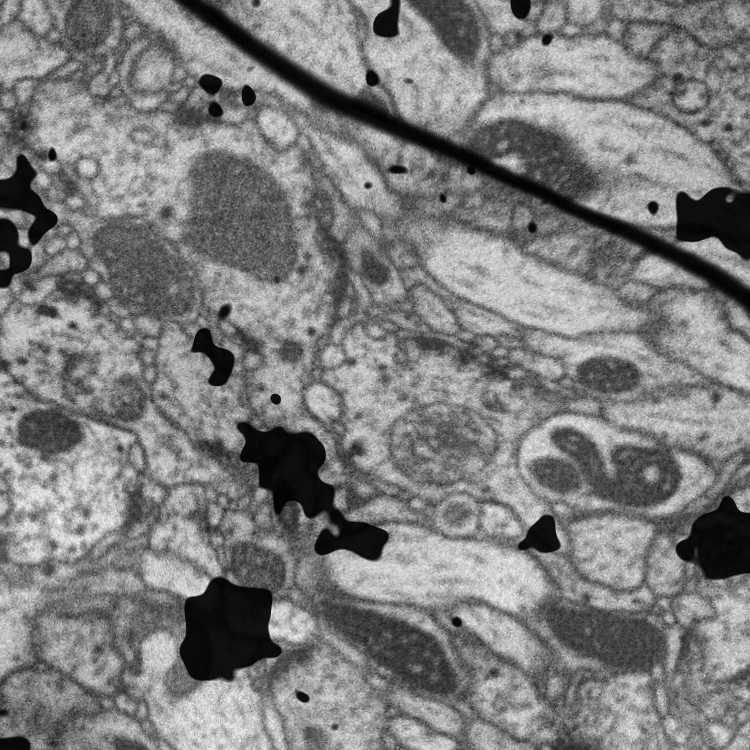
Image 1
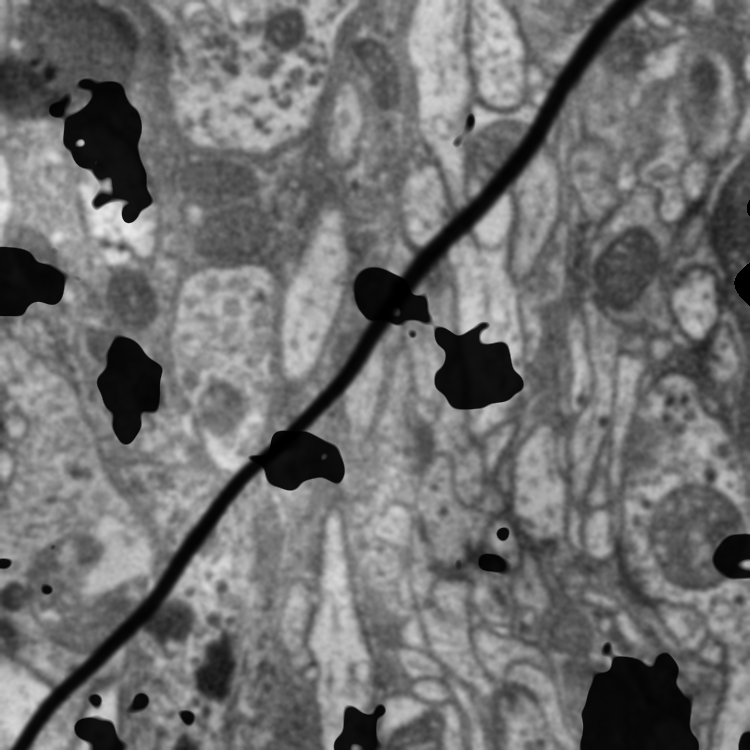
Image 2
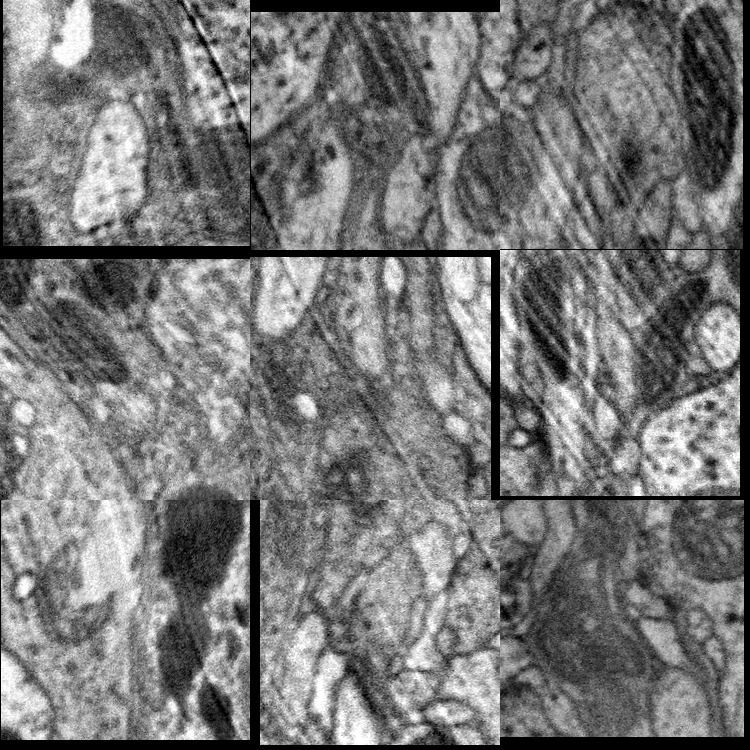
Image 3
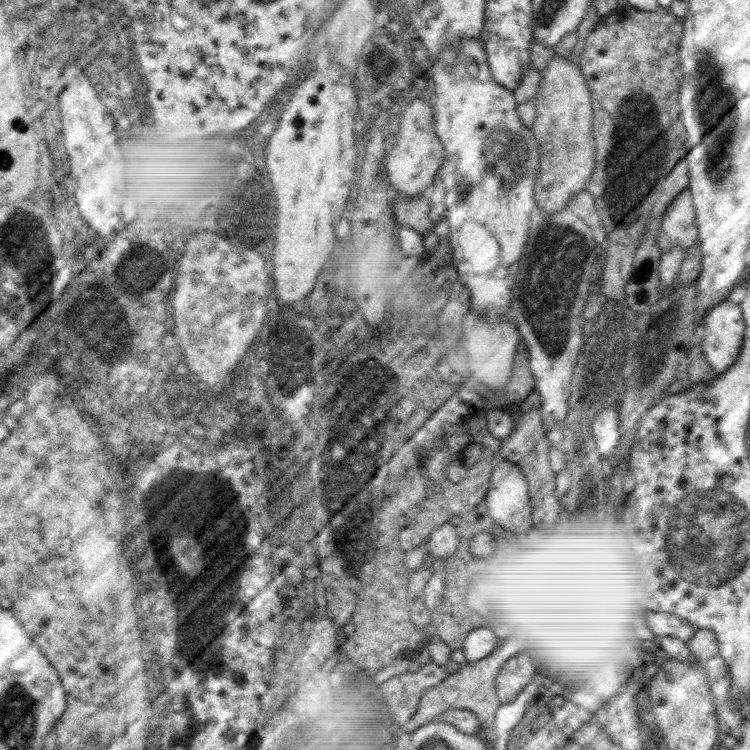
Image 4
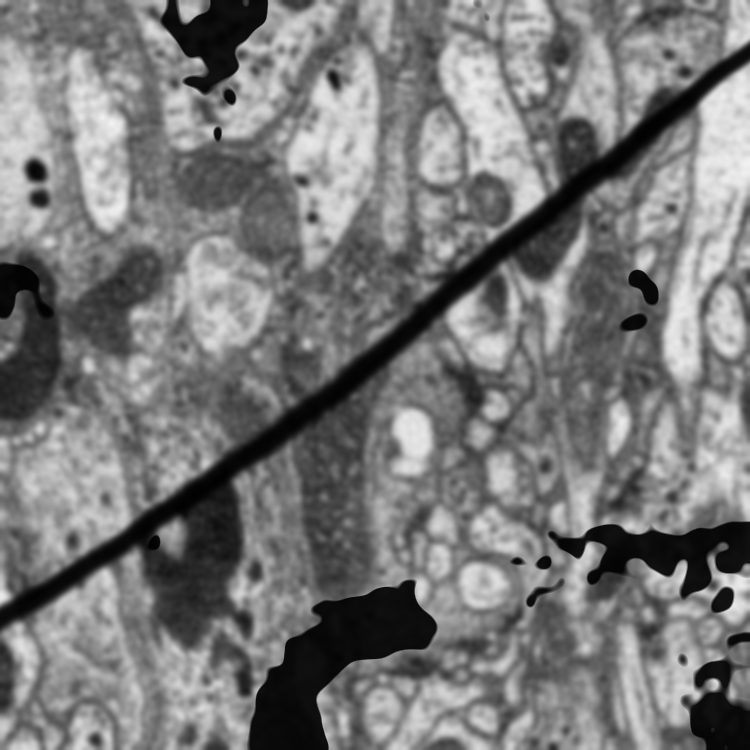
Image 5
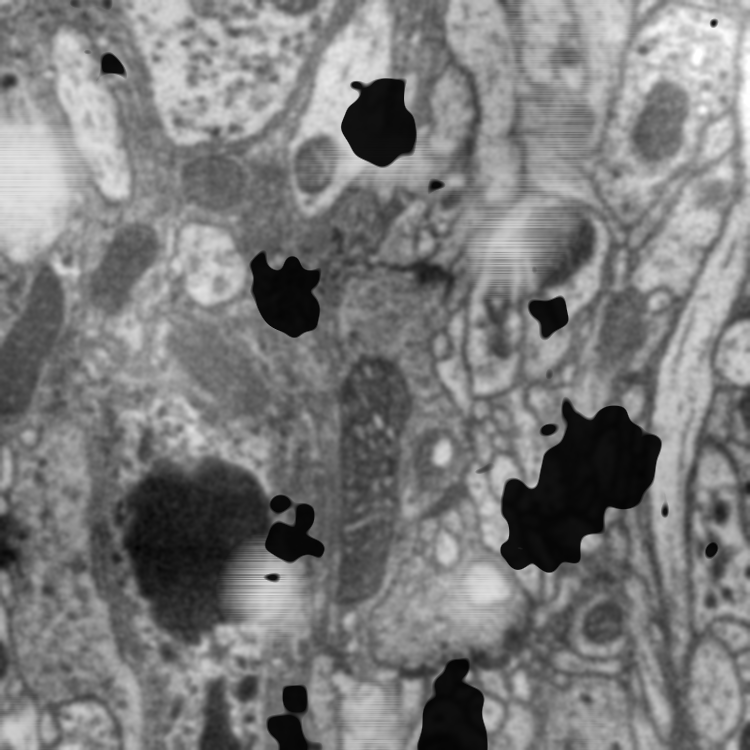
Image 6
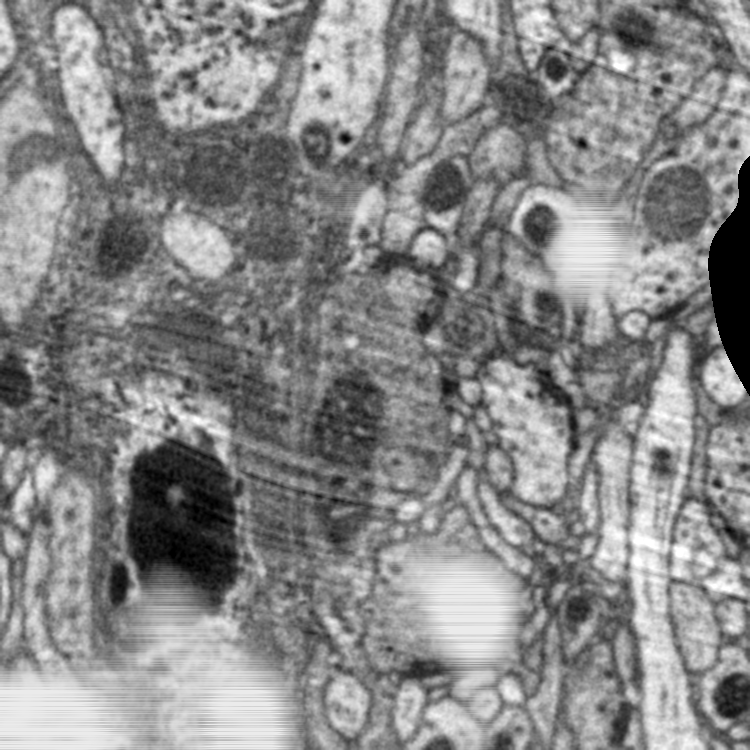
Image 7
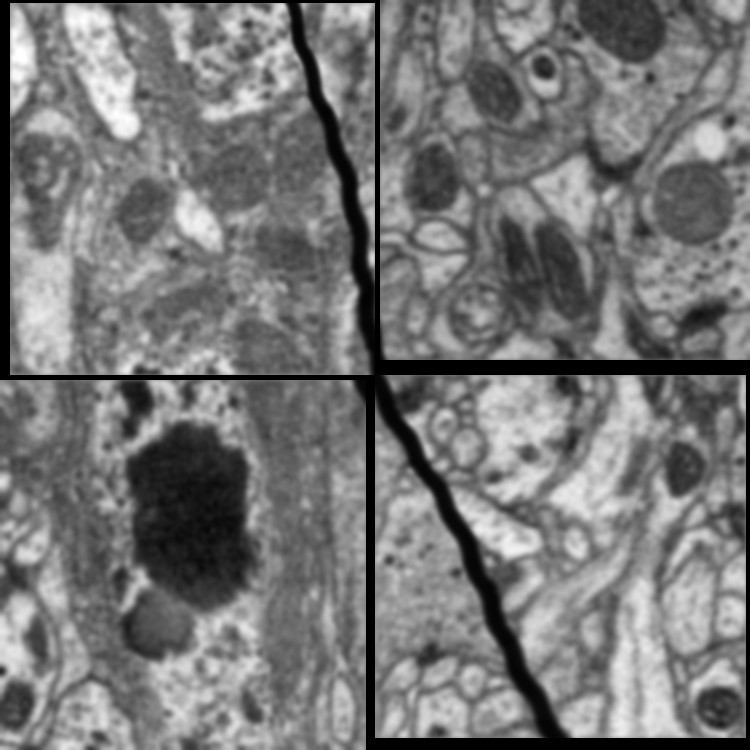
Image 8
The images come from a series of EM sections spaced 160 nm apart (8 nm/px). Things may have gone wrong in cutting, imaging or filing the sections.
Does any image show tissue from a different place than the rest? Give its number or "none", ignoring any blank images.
1

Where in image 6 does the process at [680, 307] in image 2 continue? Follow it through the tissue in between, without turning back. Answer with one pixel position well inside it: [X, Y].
[741, 354]

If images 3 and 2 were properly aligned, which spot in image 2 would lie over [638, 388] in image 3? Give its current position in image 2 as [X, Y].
[616, 367]

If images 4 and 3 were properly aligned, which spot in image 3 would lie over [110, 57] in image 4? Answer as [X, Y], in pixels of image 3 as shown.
[148, 45]

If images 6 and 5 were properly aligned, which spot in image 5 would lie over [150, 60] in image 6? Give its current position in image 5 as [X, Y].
[157, 56]

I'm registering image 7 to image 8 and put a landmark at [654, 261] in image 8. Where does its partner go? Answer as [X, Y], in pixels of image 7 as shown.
[634, 263]

